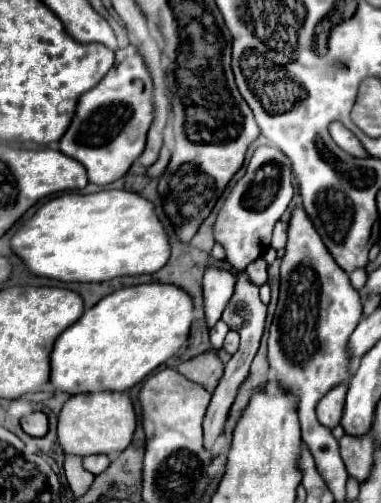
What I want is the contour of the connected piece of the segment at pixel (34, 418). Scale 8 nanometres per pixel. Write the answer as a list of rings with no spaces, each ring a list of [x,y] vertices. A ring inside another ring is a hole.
[[[33,412],[33,414],[21,418],[21,428],[29,436],[45,436],[49,432],[49,420],[43,412]]]

